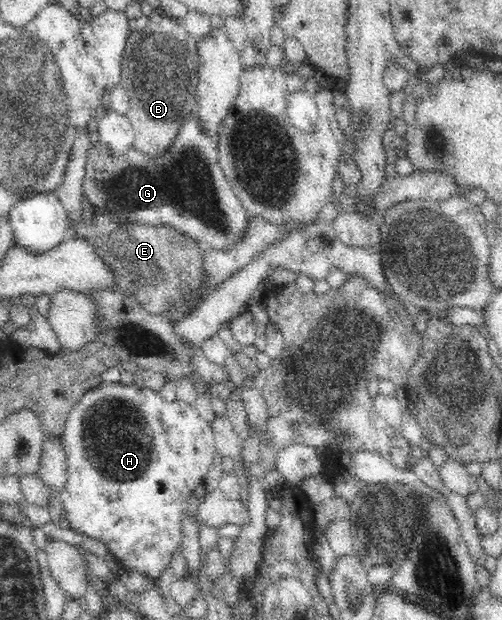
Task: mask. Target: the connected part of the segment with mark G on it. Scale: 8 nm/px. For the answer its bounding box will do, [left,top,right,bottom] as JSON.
[83,111,251,253]

